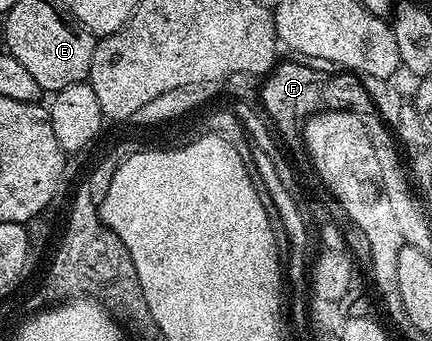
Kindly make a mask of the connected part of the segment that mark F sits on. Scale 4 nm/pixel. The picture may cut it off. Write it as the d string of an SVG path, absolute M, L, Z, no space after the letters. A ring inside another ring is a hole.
M291 60L285 61L284 64L283 61L276 63L261 84L264 108L262 111L283 140L285 138L302 141L303 125L307 117L317 112L371 114L376 111L370 90L363 85L366 83L356 73L346 70L322 72L319 69L322 67L312 66L307 62L299 63L303 64L294 64Z

